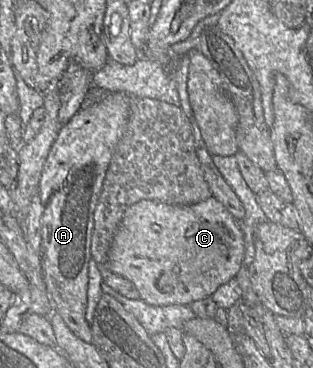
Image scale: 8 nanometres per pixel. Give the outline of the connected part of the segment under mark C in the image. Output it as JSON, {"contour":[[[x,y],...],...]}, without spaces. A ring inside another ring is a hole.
{"contour":[[[212,196],[190,205],[144,199],[125,210],[108,252],[108,268],[130,280],[140,294],[139,299],[150,305],[189,305],[193,301],[211,297],[219,286],[235,278],[242,265],[244,248],[239,223]]]}

